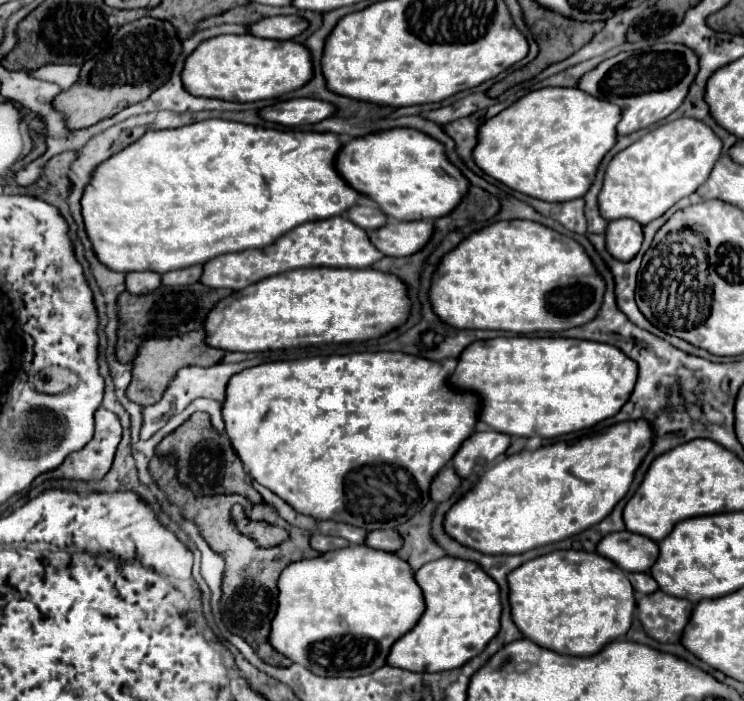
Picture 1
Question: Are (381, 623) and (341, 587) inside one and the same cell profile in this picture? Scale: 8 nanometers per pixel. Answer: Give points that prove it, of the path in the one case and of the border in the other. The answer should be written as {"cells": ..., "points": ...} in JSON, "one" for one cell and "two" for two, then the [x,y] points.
{"cells":"one","points":[[365,606]]}

